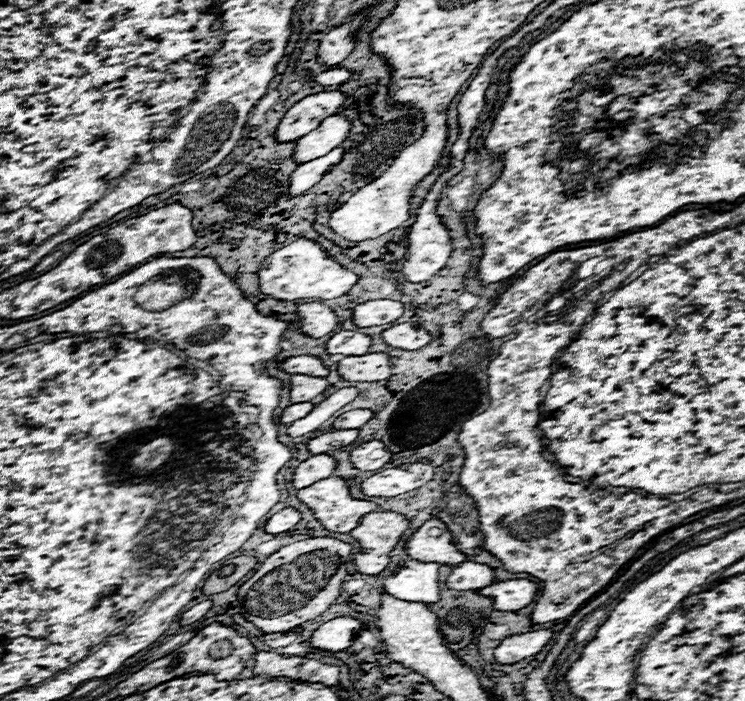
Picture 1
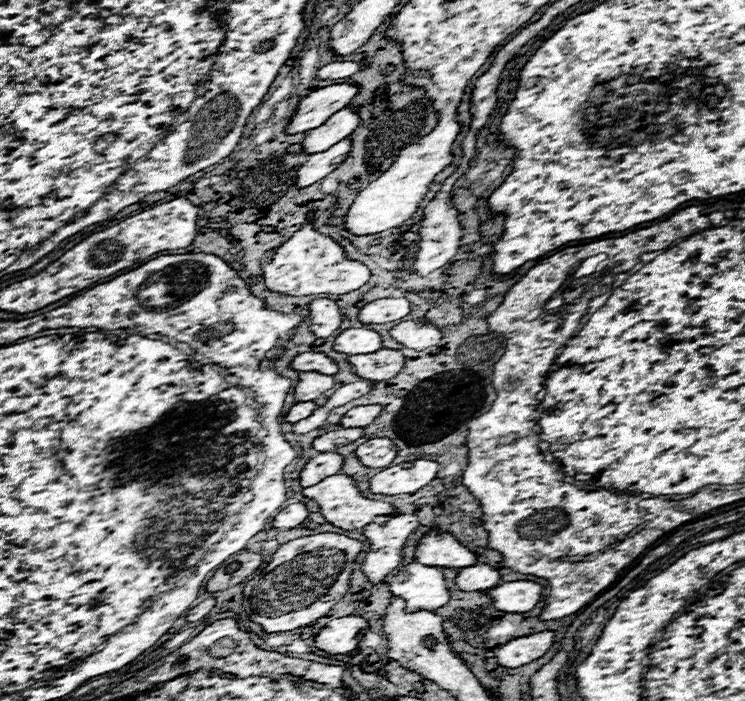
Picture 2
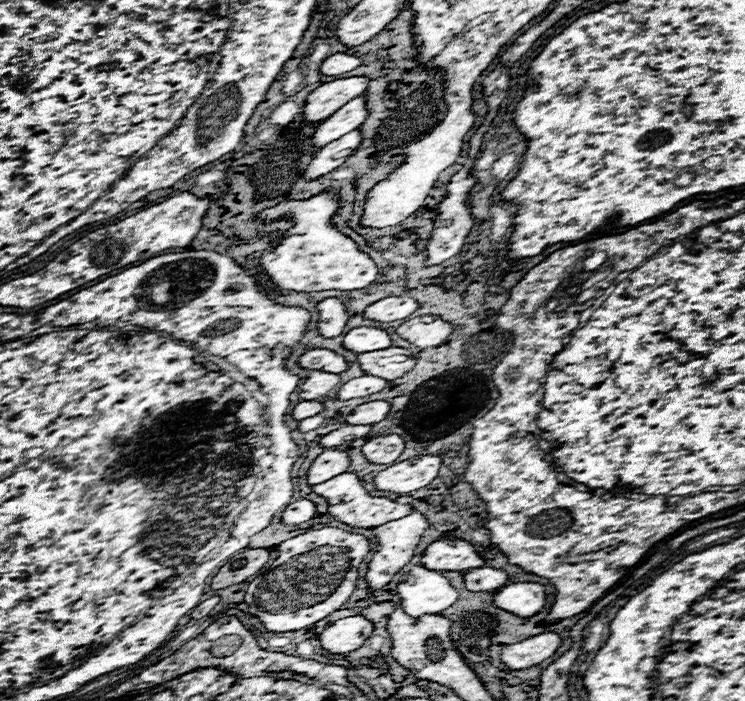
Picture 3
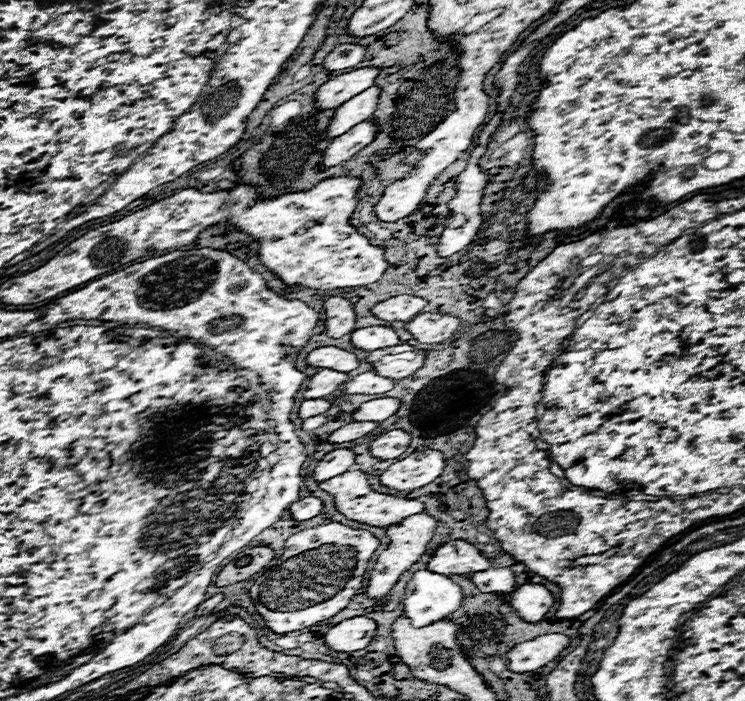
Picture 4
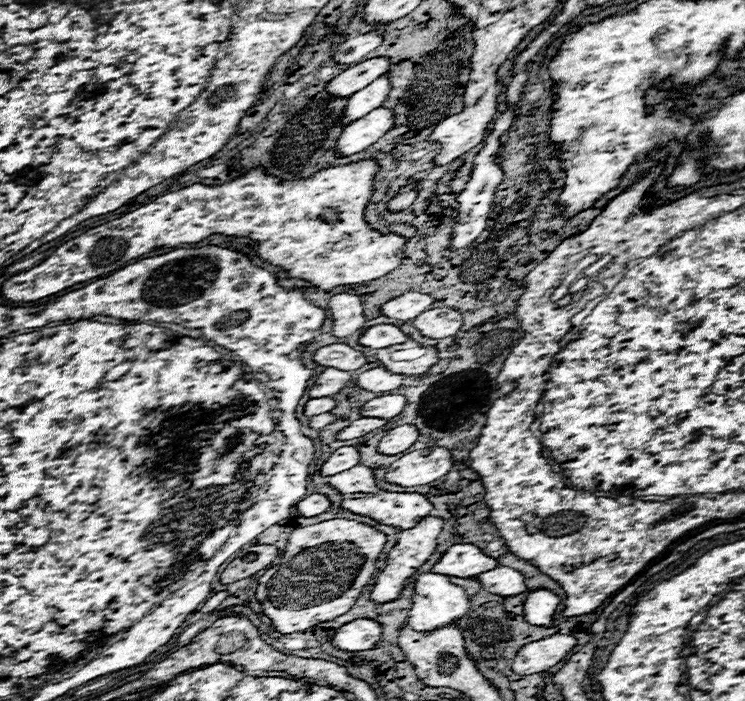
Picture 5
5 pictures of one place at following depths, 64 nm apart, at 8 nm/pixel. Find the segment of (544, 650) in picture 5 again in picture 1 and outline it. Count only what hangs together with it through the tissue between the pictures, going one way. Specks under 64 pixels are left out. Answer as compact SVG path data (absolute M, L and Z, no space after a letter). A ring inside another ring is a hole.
M538 630L538 632L508 636L496 646L494 658L498 664L516 664L516 662L528 660L536 656L552 640L552 636L554 636L552 630Z

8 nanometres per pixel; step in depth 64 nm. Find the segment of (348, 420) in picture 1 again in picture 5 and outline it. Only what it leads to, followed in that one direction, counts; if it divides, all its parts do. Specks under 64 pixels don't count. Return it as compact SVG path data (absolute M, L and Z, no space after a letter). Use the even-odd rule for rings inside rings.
M382 394L362 406L362 416L380 416L390 420L402 412L406 406L406 398L400 394Z

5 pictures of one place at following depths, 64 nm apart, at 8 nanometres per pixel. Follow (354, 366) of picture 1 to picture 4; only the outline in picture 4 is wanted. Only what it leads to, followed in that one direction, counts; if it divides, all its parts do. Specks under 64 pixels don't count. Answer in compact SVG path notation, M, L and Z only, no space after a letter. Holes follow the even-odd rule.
M398 344L398 346L388 346L370 352L368 362L374 366L376 372L382 376L392 376L394 380L412 376L424 366L426 360L426 350L416 350L410 344Z

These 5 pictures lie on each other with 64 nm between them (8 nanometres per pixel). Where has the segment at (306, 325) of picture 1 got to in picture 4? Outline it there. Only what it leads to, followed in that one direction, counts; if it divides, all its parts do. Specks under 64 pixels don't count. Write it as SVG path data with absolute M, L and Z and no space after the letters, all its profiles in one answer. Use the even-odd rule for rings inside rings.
M330 296L324 302L324 318L326 318L326 330L330 338L340 338L356 330L354 306L344 296Z

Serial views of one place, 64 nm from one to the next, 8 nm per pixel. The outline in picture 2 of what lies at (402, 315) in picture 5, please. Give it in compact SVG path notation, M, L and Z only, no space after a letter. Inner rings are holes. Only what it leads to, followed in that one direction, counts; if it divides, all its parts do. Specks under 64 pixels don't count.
M380 298L366 304L360 310L360 322L364 324L386 324L410 314L412 304L406 298Z

